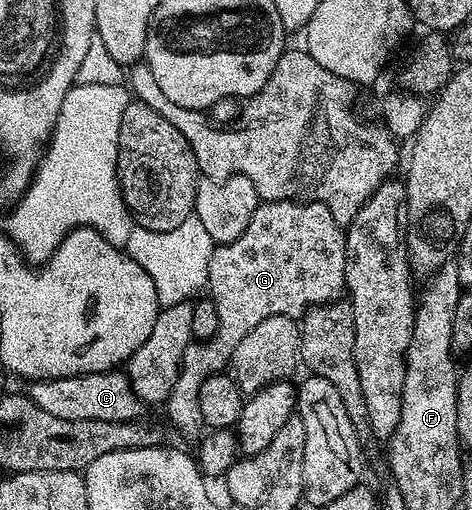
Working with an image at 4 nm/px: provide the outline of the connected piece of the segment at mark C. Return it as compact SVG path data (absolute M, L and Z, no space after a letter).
M120 370L93 371L90 375L72 375L62 379L39 379L28 384L27 394L39 409L51 413L55 417L63 417L63 421L131 421L142 418L143 404L141 398L133 392L133 386Z

